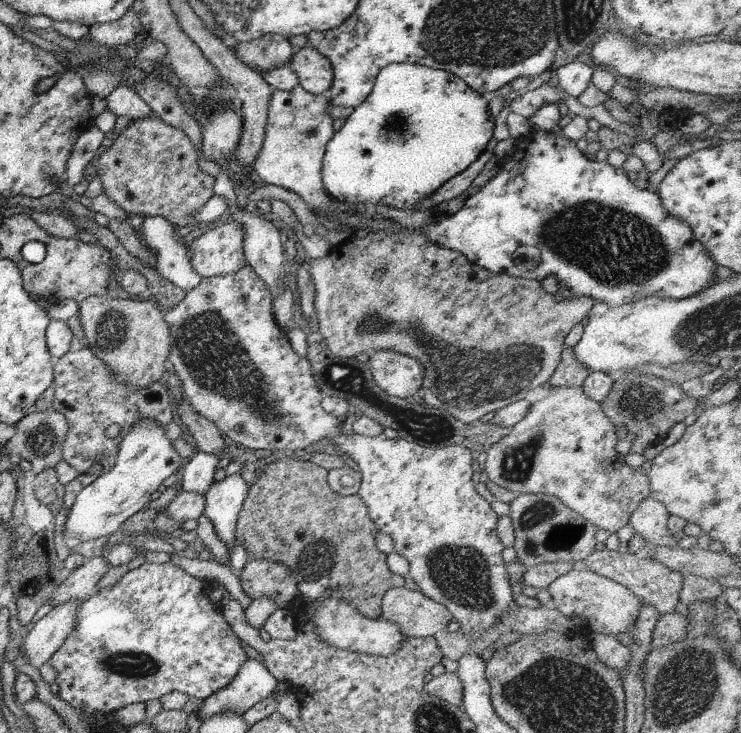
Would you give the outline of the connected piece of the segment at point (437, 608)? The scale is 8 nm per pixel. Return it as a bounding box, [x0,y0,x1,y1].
[381,587,454,637]

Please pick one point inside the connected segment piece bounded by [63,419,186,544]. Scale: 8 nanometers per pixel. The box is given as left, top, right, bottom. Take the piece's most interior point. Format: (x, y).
(145, 459)

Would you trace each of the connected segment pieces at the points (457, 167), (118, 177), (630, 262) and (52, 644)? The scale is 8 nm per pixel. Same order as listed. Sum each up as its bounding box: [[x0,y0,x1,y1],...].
[[323,63,495,210],[97,113,215,230],[417,103,718,307],[21,599,84,666]]

